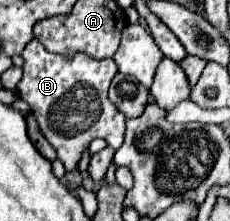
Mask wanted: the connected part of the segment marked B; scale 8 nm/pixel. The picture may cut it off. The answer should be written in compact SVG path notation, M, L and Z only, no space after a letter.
M32 39L24 47L22 57L24 75L16 91L20 99L30 105L42 135L56 149L66 171L74 171L78 167L84 151L98 137L102 137L112 149L122 145L126 117L108 99L110 81L118 71L110 57L94 59L86 53L76 53L72 57L54 55L48 53L38 39Z

